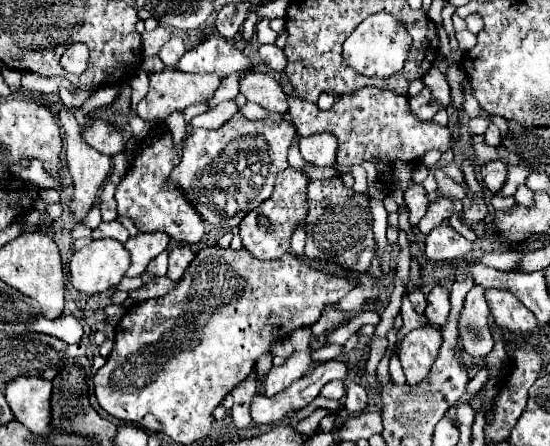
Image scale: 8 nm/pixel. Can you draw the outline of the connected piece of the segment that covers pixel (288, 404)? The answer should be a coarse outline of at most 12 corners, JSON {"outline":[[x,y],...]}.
{"outline":[[319,363],[275,397],[253,395],[257,425],[303,409],[331,379],[343,381],[345,363]]}

